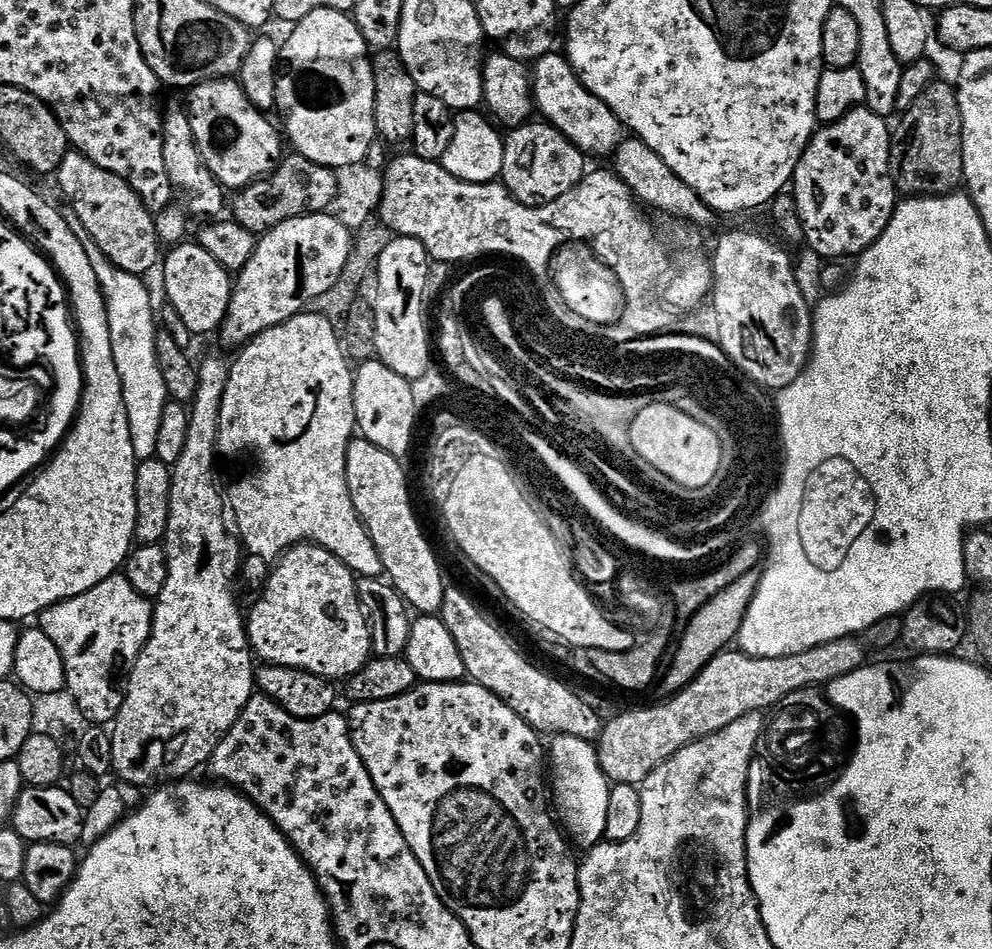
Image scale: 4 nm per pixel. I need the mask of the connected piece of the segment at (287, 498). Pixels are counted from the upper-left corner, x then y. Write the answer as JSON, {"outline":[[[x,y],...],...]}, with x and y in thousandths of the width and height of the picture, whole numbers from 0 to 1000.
{"outline":[[[307,327],[302,330],[301,333],[292,335],[288,339],[284,339],[280,344],[276,344],[272,348],[268,348],[264,352],[260,352],[255,358],[251,358],[249,362],[245,364],[241,368],[242,376],[237,380],[233,380],[230,390],[230,401],[228,403],[228,415],[224,419],[224,432],[222,433],[222,452],[220,453],[220,466],[218,471],[220,473],[220,481],[223,486],[226,485],[230,488],[230,514],[228,510],[228,531],[231,536],[234,535],[238,538],[238,552],[236,548],[236,556],[240,562],[241,568],[244,570],[245,576],[254,586],[263,586],[266,590],[271,590],[271,592],[277,591],[279,588],[286,585],[291,577],[295,577],[298,573],[313,572],[325,575],[329,580],[333,580],[333,584],[337,584],[341,588],[345,588],[345,592],[349,592],[349,596],[354,601],[354,603],[359,604],[360,608],[367,609],[367,607],[381,607],[381,609],[387,607],[387,597],[385,596],[385,588],[381,584],[381,580],[377,575],[377,571],[373,567],[373,563],[369,558],[369,554],[363,548],[363,544],[357,537],[357,529],[353,529],[353,516],[349,512],[349,478],[351,477],[351,471],[355,469],[357,463],[357,456],[360,454],[359,449],[359,433],[357,432],[357,415],[355,414],[355,403],[357,399],[357,388],[353,383],[350,375],[347,374],[346,367],[343,366],[343,350],[330,337],[327,333],[322,333],[321,330],[315,329],[316,327]]]}

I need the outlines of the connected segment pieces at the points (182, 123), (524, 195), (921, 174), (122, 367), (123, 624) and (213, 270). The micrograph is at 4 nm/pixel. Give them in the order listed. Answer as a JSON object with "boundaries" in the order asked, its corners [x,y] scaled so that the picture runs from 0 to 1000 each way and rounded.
{"boundaries":[[[[173,110],[164,115],[165,153],[163,166],[167,166],[167,183],[171,188],[174,199],[178,203],[185,202],[188,219],[195,229],[222,230],[231,222],[232,211],[228,199],[212,183],[212,179],[204,171],[204,162],[200,162],[200,150],[196,145],[196,133],[192,133],[192,124],[184,113]]],[[[533,129],[515,136],[508,143],[506,162],[506,193],[519,211],[535,219],[544,219],[547,215],[575,204],[591,183],[589,159],[575,145],[571,145],[557,131],[551,129]]],[[[945,86],[939,89],[925,107],[917,112],[910,119],[907,126],[907,136],[902,136],[899,154],[899,191],[903,193],[904,203],[912,208],[920,207],[955,207],[963,202],[972,194],[972,163],[970,162],[970,116],[966,112],[963,92],[959,87]]],[[[106,277],[100,283],[101,299],[105,303],[105,317],[111,335],[111,360],[115,360],[115,386],[123,398],[123,415],[131,445],[132,465],[138,486],[151,485],[157,479],[157,465],[164,430],[171,423],[163,390],[159,390],[157,372],[157,329],[153,326],[153,312],[142,292]]],[[[128,606],[99,613],[95,622],[58,634],[41,645],[38,660],[58,681],[67,702],[67,725],[77,738],[86,760],[109,765],[125,739],[123,713],[135,702],[153,667],[154,633],[131,617]]],[[[182,255],[172,262],[173,266],[164,271],[165,308],[173,319],[179,336],[185,340],[190,350],[198,354],[206,354],[225,342],[234,305],[235,292],[213,270],[203,257],[197,255]]]]}

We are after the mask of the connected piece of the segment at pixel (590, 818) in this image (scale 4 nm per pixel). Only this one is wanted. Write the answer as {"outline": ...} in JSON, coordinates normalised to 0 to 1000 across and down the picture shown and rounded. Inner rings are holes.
{"outline":[[[561,776],[555,782],[554,839],[558,844],[559,859],[572,884],[582,895],[600,894],[609,885],[611,852],[615,850],[615,823],[605,806],[602,785],[598,781],[578,776]]]}

